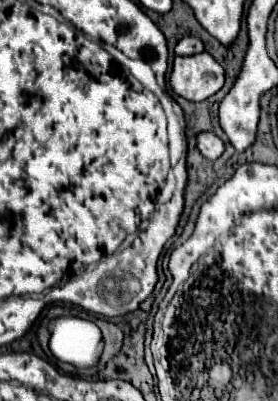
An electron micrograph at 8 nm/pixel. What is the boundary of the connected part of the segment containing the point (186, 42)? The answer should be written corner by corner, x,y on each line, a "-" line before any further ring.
184,37
176,45
176,55
196,55
204,51
204,43
198,37

